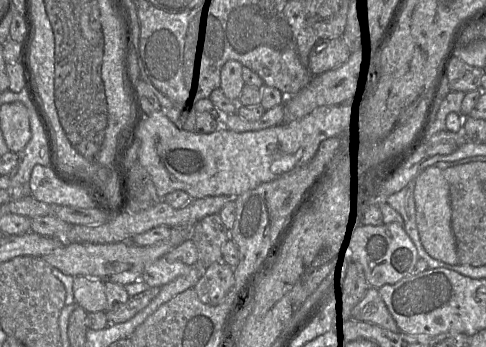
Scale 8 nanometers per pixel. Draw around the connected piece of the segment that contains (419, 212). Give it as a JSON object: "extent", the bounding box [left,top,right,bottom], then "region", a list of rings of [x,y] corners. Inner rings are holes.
{"extent":[415,167,459,265],"region":[[[430,167],[415,178],[416,221],[426,251],[436,260],[459,265],[456,238],[452,229],[452,209],[449,184],[442,170]]]}

